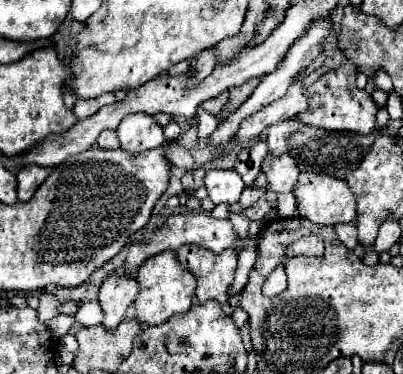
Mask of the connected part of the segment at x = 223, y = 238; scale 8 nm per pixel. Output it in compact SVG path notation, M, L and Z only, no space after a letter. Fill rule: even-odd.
M179 213L179 215L171 215L163 227L159 227L151 239L147 241L141 241L141 243L133 243L131 249L129 249L129 255L127 255L127 261L125 261L125 273L127 275L135 275L137 273L137 267L151 255L157 255L161 251L175 251L183 245L199 245L199 247L205 247L205 249L211 249L215 253L221 253L223 249L235 249L237 251L237 257L239 257L239 267L237 267L237 275L235 275L235 281L233 281L233 295L241 291L241 287L247 283L247 277L249 277L249 271L253 269L255 261L257 261L257 239L259 239L259 227L261 223L259 221L253 221L249 225L249 235L245 239L241 239L235 231L233 231L233 225L229 219L215 219L211 215L203 215L203 213Z

